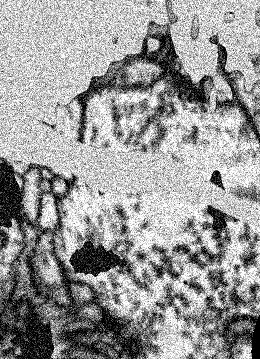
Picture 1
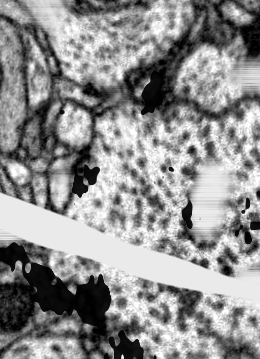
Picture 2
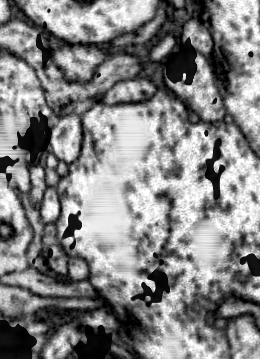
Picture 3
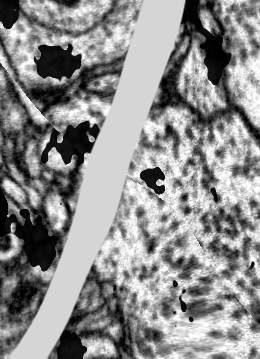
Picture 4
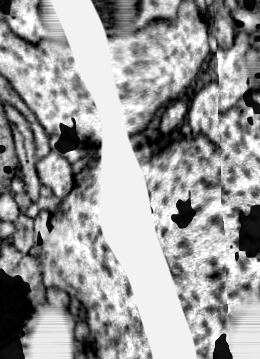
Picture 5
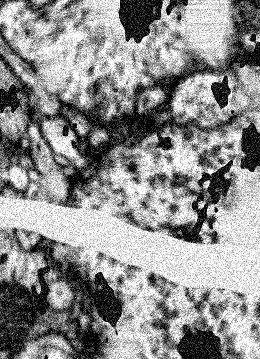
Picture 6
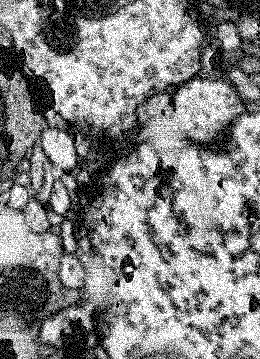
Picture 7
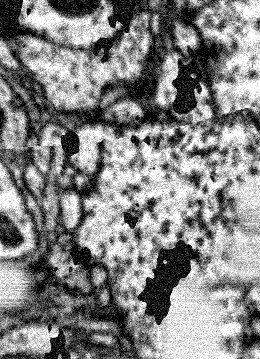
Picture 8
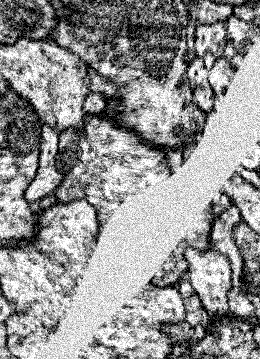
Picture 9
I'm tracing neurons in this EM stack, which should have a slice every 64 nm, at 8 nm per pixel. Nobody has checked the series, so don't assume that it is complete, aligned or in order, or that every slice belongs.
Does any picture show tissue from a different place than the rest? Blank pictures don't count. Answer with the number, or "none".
9

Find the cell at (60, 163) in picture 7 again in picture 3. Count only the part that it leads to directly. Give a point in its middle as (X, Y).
(66, 139)

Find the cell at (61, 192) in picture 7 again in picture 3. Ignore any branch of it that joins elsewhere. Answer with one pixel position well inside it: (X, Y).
(50, 210)

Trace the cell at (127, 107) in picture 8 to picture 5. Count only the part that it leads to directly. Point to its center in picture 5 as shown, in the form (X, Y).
(173, 116)

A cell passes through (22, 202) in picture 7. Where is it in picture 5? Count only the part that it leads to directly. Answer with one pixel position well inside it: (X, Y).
(5, 208)

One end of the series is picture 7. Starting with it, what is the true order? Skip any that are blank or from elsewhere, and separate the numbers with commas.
7, 6, 5, 2, 4, 8, 1, 3

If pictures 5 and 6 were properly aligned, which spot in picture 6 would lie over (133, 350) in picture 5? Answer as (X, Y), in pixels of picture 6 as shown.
(147, 350)

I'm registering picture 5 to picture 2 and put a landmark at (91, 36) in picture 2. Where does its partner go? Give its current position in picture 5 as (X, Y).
(67, 78)

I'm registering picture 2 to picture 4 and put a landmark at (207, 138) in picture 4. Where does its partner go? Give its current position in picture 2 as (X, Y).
(212, 130)

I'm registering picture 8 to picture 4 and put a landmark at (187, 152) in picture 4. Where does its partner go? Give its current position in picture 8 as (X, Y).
(198, 152)

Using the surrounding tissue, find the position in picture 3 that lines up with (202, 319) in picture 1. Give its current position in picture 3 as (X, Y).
(202, 309)

